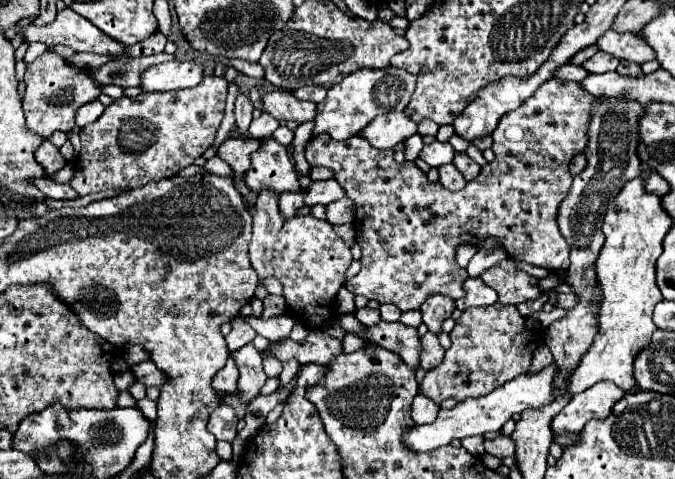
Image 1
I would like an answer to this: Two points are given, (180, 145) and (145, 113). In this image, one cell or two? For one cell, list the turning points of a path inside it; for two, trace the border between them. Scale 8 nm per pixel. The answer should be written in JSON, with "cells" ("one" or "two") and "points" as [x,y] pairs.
{"cells":"one","points":[[171,138]]}

